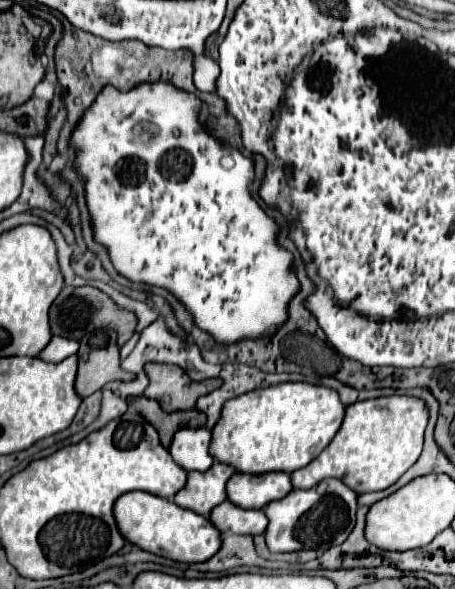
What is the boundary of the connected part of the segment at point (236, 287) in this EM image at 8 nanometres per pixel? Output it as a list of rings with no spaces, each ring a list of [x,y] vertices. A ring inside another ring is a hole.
[[[142,83],[128,93],[120,93],[114,87],[106,87],[94,101],[94,105],[84,113],[76,131],[72,133],[72,143],[78,149],[76,167],[86,179],[86,199],[90,217],[94,223],[94,239],[108,247],[114,267],[128,277],[132,283],[150,283],[172,291],[186,309],[194,315],[194,321],[200,329],[210,331],[218,341],[240,341],[240,337],[258,337],[258,333],[266,333],[266,329],[274,329],[282,317],[286,317],[286,301],[298,289],[298,279],[292,271],[292,253],[276,245],[276,227],[270,217],[262,211],[262,207],[250,197],[248,183],[252,179],[252,161],[242,157],[236,149],[226,149],[216,139],[212,139],[202,125],[198,123],[196,107],[202,107],[198,97],[192,93],[180,91],[170,83]]]

